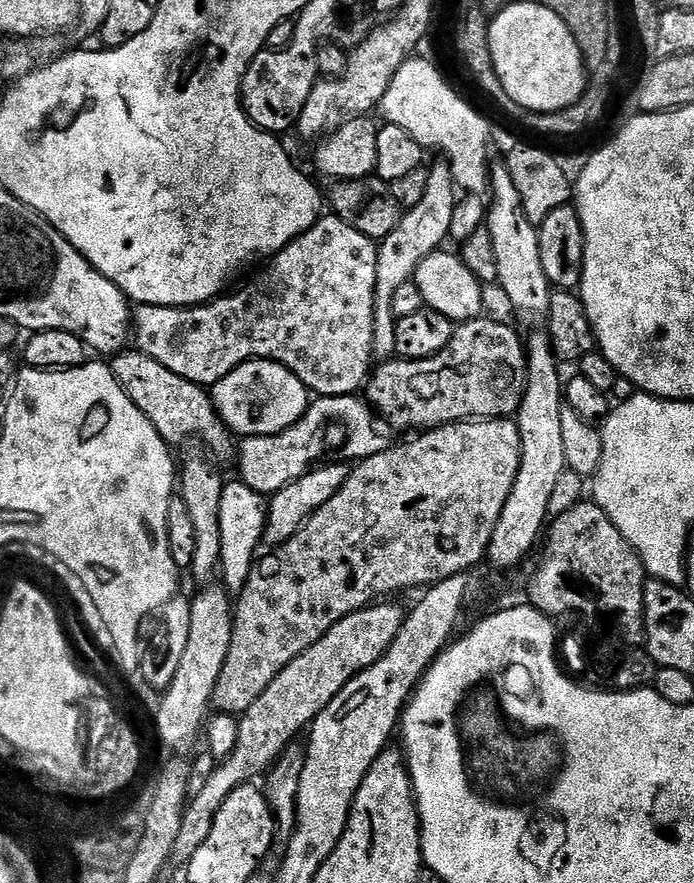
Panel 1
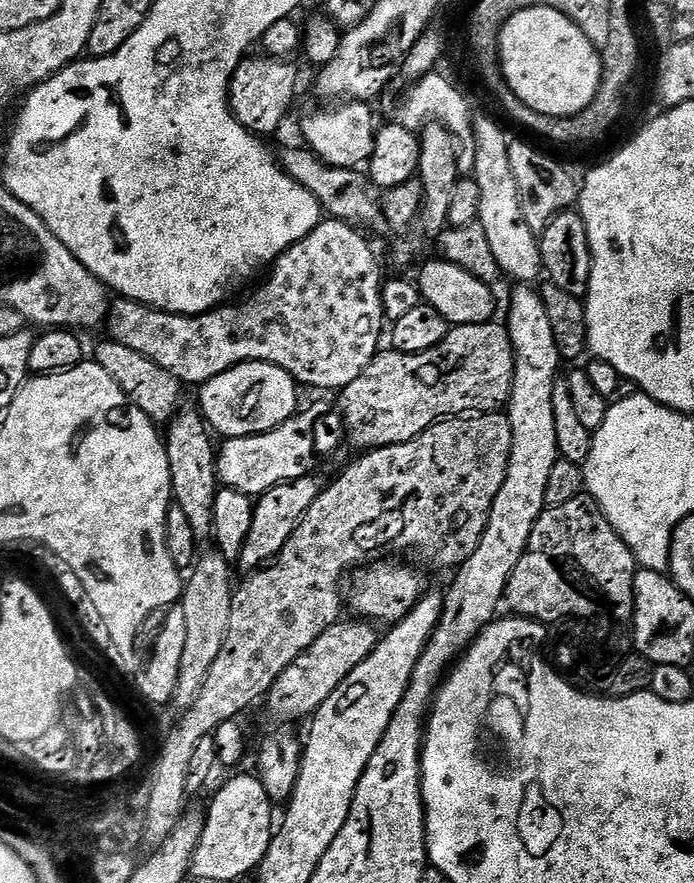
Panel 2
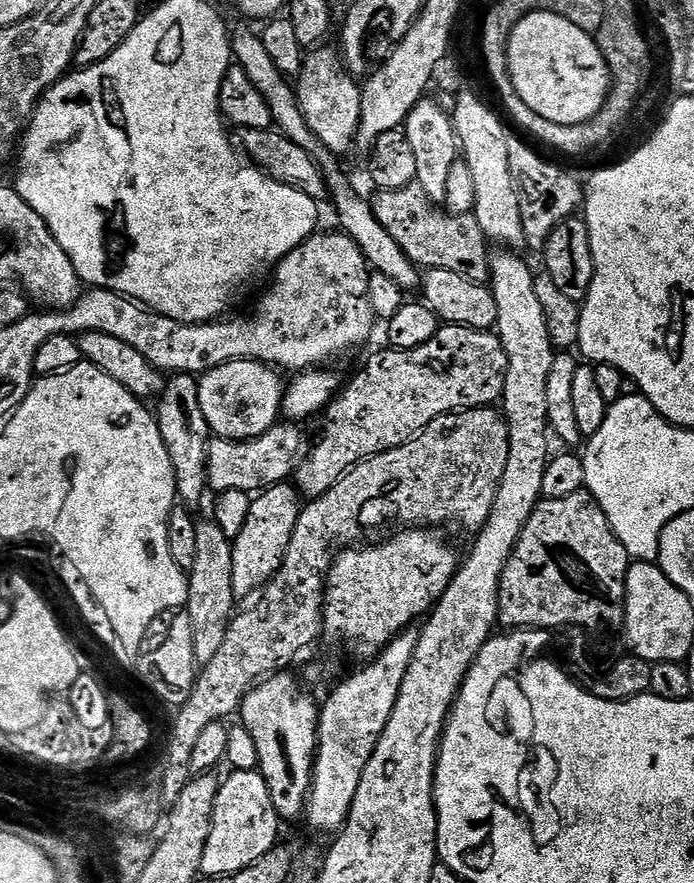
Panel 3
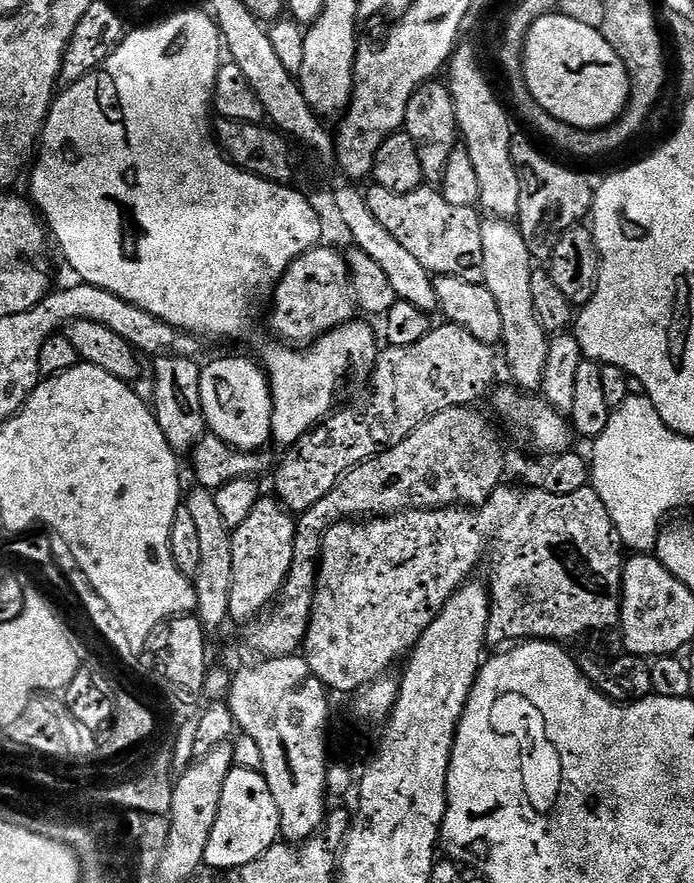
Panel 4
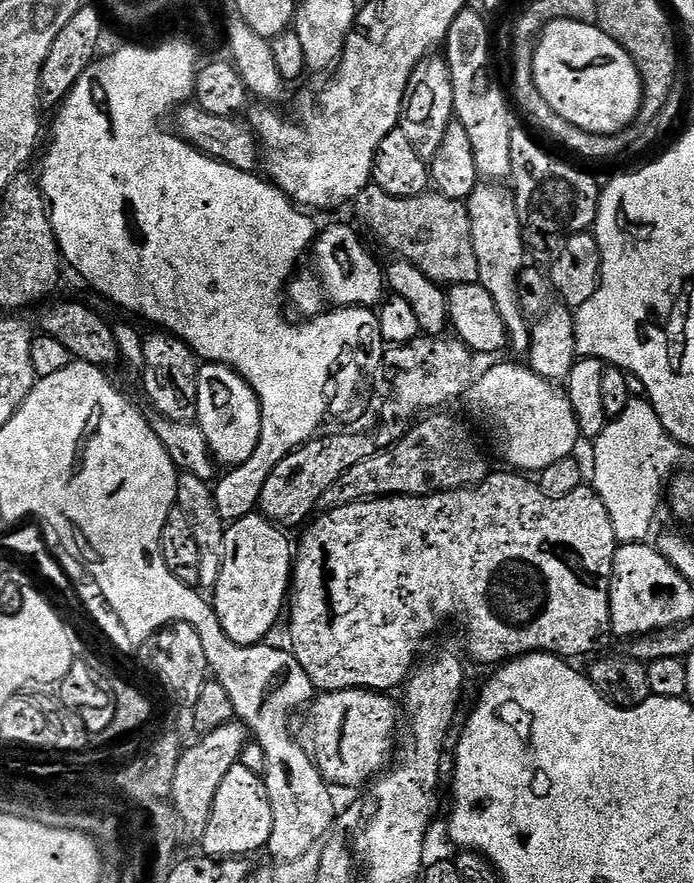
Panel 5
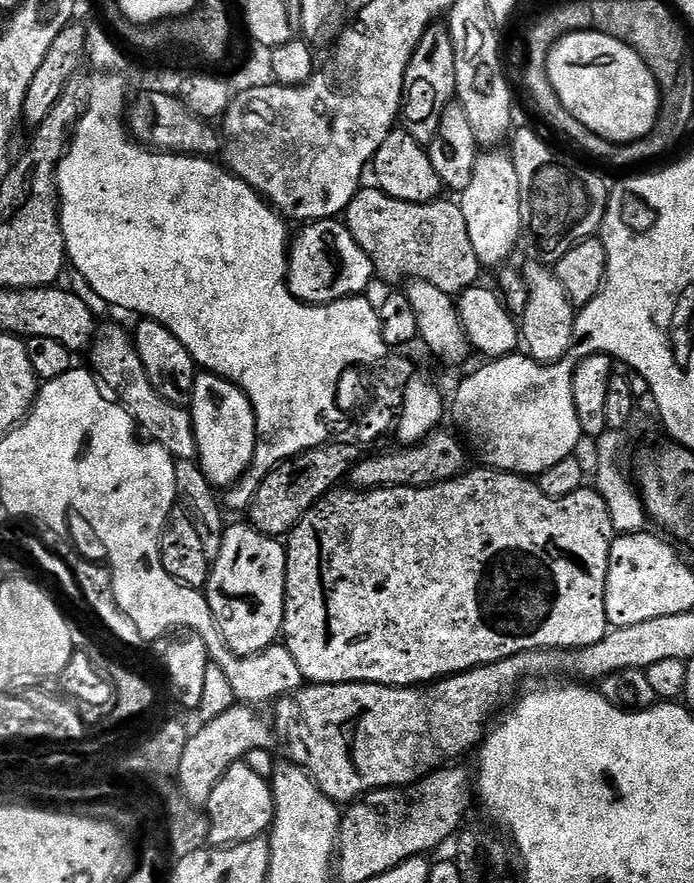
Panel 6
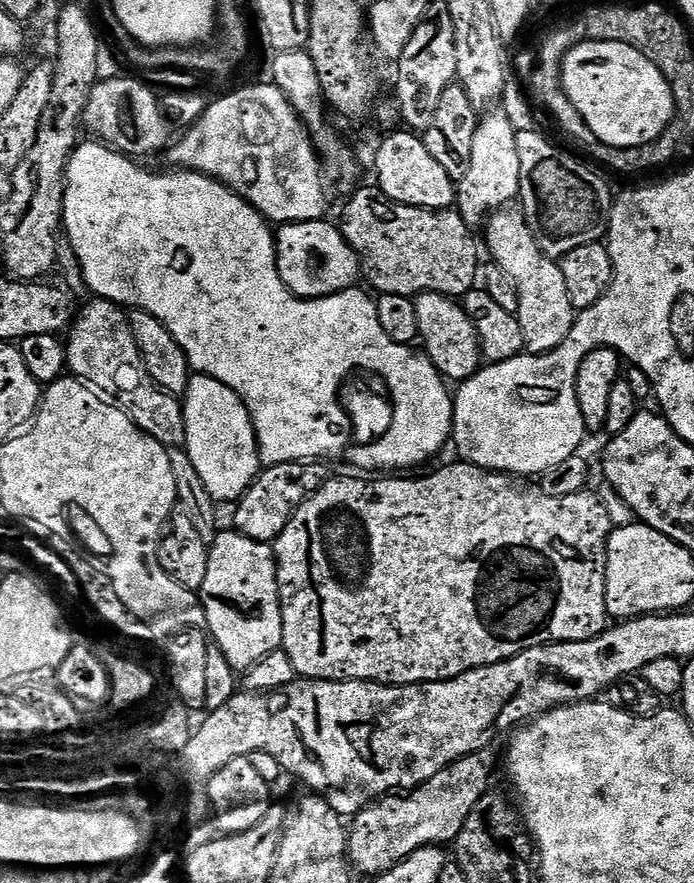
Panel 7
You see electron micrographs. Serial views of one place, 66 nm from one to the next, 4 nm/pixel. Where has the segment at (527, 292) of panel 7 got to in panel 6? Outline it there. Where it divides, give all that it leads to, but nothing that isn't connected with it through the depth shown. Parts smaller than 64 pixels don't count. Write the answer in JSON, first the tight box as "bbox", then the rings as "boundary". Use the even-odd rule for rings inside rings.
{"bbox":[518,264,577,364],"boundary":[[[528,264],[523,266],[522,275],[528,288],[525,312],[518,320],[523,351],[540,364],[555,364],[573,351],[577,309],[569,302],[566,290],[562,290],[562,282],[558,282],[555,271],[551,267],[543,268],[540,264]]]}

